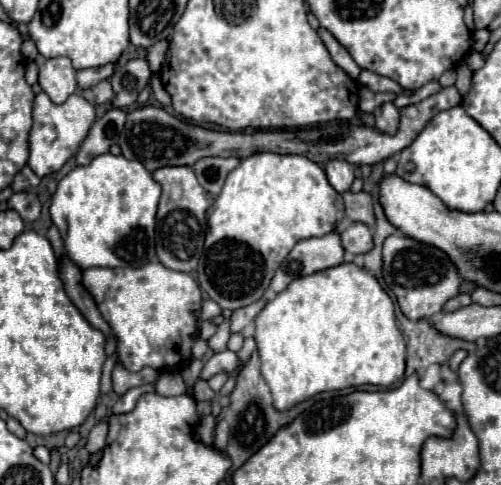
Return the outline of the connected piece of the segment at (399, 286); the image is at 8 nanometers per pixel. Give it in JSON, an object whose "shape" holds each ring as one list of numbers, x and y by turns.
{"shape":[[396,233,384,241,384,281,394,291,402,313,410,321,420,321,440,313,442,305,460,293,462,277,444,251]]}

